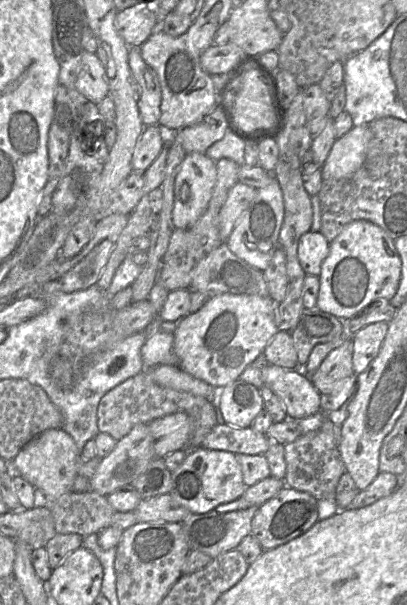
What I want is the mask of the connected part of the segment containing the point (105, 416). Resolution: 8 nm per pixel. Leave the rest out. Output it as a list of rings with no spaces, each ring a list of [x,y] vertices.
[[[149,369],[133,376],[108,391],[101,399],[97,409],[99,432],[120,440],[137,424],[150,424],[156,419],[176,413],[185,412],[192,420],[192,431],[186,451],[202,448],[202,443],[212,429],[218,425],[215,404],[202,396],[163,387],[155,383]]]

